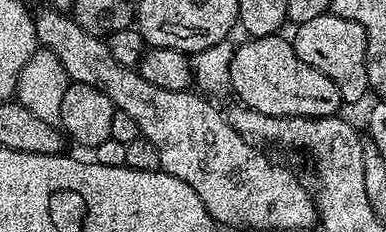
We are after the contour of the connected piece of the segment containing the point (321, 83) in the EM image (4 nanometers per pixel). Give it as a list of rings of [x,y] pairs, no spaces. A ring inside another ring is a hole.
[[[269,34],[263,38],[247,37],[243,46],[234,49],[230,65],[230,90],[238,97],[241,105],[252,108],[256,112],[264,112],[264,116],[277,118],[332,118],[343,109],[344,103],[340,92],[336,92],[336,84],[324,76],[324,72],[316,72],[312,64],[304,64],[300,56],[296,56],[294,43],[289,37],[282,38],[278,34]]]

